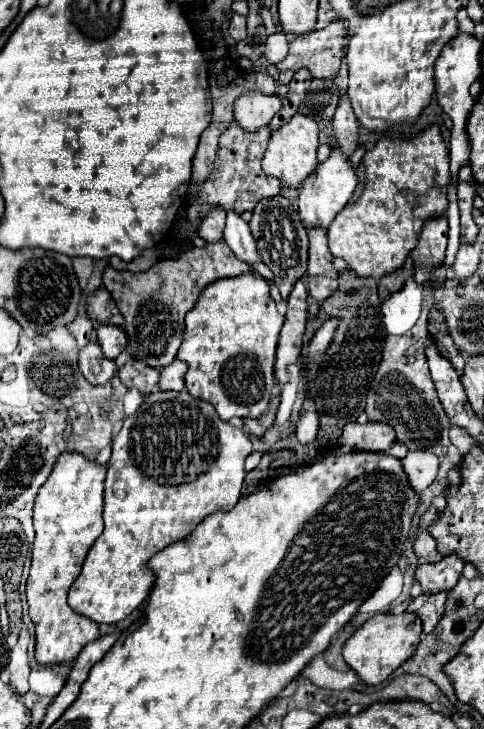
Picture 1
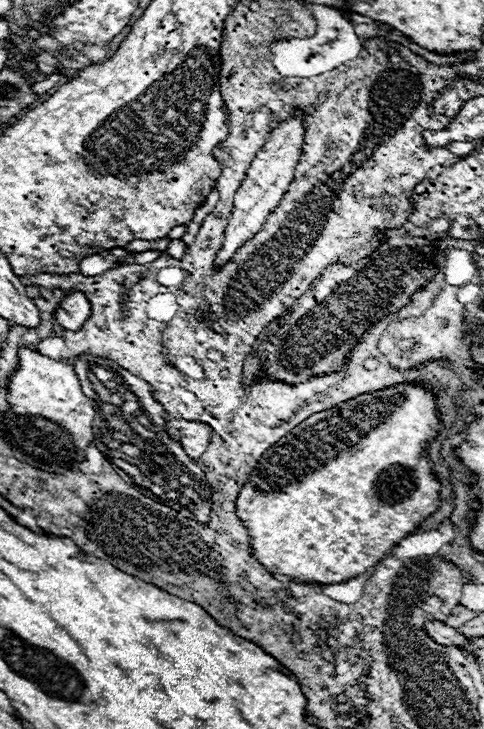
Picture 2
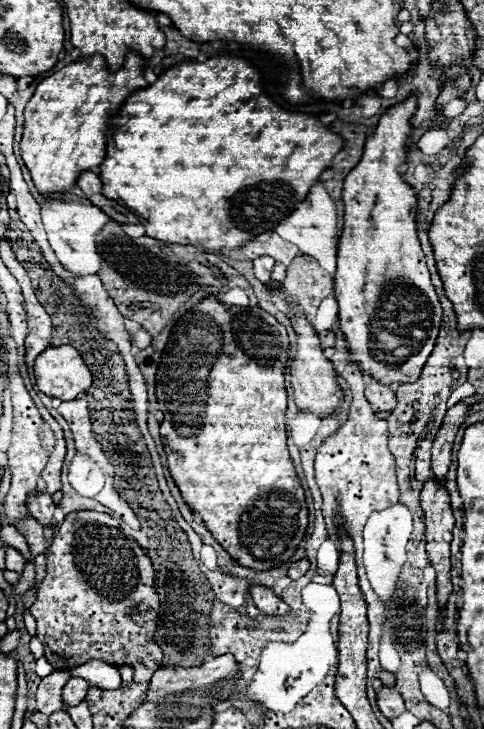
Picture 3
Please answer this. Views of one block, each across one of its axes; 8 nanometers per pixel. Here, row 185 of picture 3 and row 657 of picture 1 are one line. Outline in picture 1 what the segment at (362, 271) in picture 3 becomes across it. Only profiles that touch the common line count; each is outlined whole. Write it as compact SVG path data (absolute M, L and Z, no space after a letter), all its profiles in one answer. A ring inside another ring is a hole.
M410 612L404 614L376 614L368 618L344 644L344 660L356 674L360 676L362 682L376 686L384 682L404 660L408 660L416 646L418 646L418 636L422 632L422 624L418 616L412 616Z

